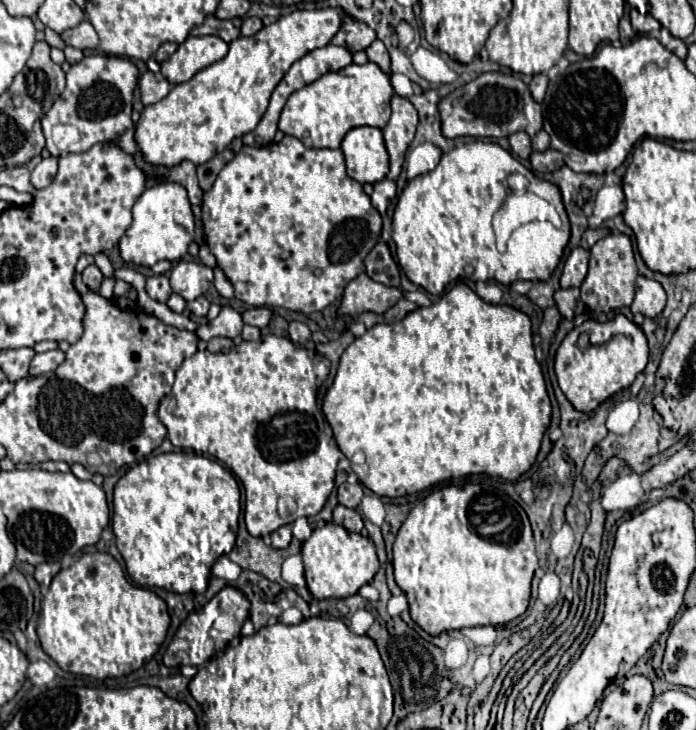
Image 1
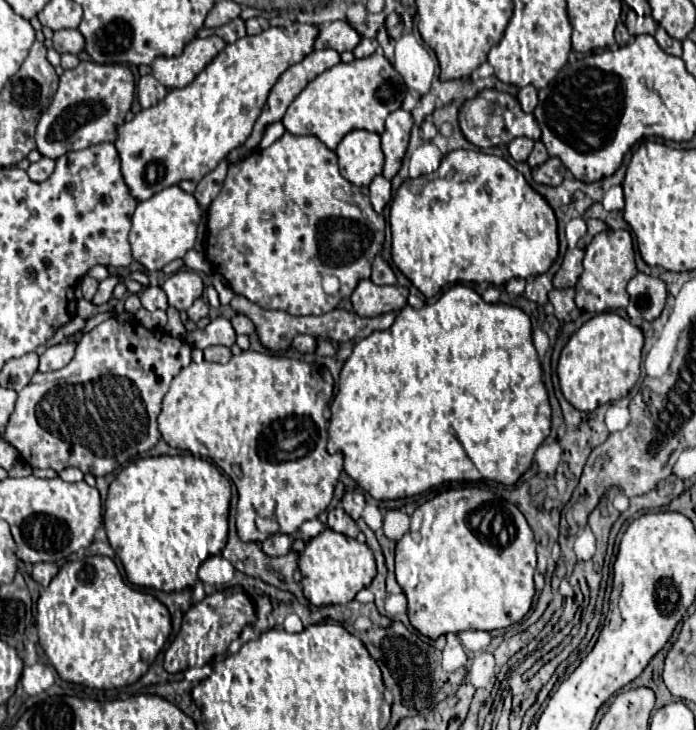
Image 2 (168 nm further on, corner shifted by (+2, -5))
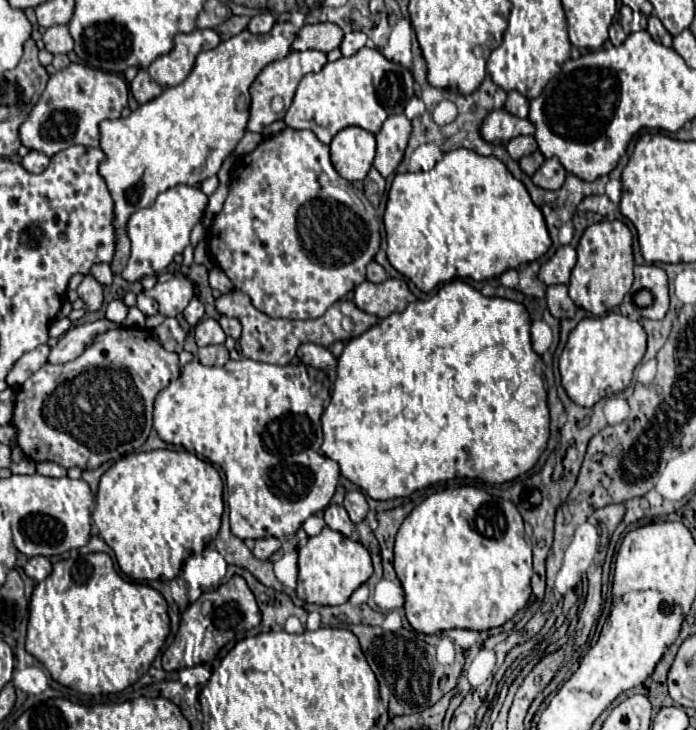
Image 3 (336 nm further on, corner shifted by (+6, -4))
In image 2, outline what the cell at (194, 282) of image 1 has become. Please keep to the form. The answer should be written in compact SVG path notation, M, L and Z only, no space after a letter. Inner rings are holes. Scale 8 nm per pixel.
M178 271L174 275L170 275L164 285L162 285L166 297L168 297L168 305L176 307L178 311L186 311L198 297L202 297L204 293L204 283L200 279L198 273L194 271Z

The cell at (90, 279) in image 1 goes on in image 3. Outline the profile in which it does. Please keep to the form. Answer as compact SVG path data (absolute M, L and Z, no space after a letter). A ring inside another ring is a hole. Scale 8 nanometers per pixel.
M84 276L82 284L78 286L78 296L84 302L86 312L96 312L102 306L102 286L92 276Z

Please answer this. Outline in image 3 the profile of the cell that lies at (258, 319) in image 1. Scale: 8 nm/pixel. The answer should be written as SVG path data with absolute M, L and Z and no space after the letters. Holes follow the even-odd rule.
M220 316L220 326L222 326L222 330L226 332L226 336L232 336L234 340L238 340L240 338L240 330L242 330L242 326L240 326L240 322L236 320L236 318L230 318L230 316Z

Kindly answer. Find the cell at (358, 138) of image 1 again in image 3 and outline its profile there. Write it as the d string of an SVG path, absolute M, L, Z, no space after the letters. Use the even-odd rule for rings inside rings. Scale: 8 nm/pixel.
M358 126L344 128L330 142L332 164L336 172L348 182L366 178L374 160L374 152L376 152L374 134Z

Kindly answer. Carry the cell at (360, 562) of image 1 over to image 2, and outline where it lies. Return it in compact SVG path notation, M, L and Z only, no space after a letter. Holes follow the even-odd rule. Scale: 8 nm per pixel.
M328 527L306 543L306 549L300 553L298 559L298 569L302 573L304 597L316 607L346 605L376 577L376 563L370 547L366 543L358 543L356 539L344 537L342 533L336 533Z

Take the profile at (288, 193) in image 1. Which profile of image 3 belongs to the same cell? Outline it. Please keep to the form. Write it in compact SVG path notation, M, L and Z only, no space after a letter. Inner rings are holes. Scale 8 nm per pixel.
M284 128L280 134L266 138L264 142L258 144L256 150L252 150L250 154L242 156L234 168L232 174L232 184L228 190L228 198L224 202L224 208L220 210L220 214L216 216L210 232L208 232L208 250L212 254L212 258L216 260L216 264L224 270L224 274L230 278L230 282L234 284L234 288L242 290L244 294L248 294L252 298L252 304L272 316L272 318L296 318L296 320L312 320L312 318L320 318L334 302L338 302L340 298L344 298L348 292L352 292L358 284L362 284L362 280L366 280L366 266L368 262L376 256L378 246L380 246L380 218L376 214L376 210L372 206L368 206L368 210L360 210L356 206L356 202L352 200L352 196L340 188L343 187L344 180L338 176L338 172L334 170L332 162L330 162L330 150L326 144L322 144L314 132L310 130L294 130L294 128Z

